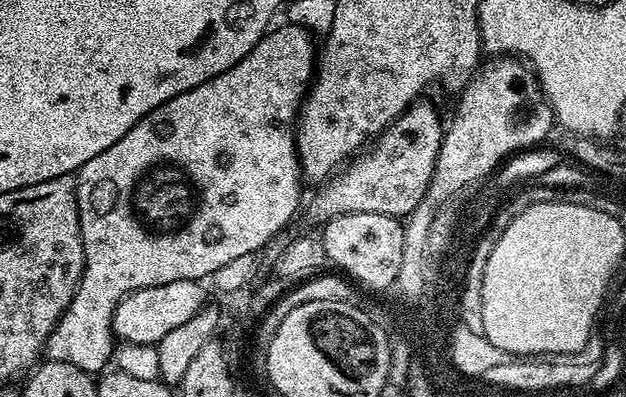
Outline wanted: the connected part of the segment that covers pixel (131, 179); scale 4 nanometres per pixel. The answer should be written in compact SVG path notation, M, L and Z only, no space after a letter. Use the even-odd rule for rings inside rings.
M285 22L284 27L279 25L273 26L265 35L258 41L258 45L254 45L254 49L250 49L250 53L246 53L246 57L242 57L242 61L238 61L236 67L226 69L226 73L218 73L218 77L206 80L202 85L198 85L194 89L190 89L186 93L178 93L178 97L166 101L164 106L154 109L146 117L142 117L142 121L138 121L134 125L134 129L127 131L123 139L114 141L114 145L110 145L110 149L102 149L102 153L98 153L98 157L90 157L90 161L86 161L86 165L82 165L78 174L75 176L76 180L76 204L80 210L80 232L82 233L82 245L84 246L84 278L78 286L74 297L70 301L70 305L64 311L63 317L58 321L58 325L54 325L54 329L50 333L50 337L44 342L43 354L51 361L62 361L63 363L73 363L78 369L87 371L89 373L100 373L109 366L114 350L114 336L112 333L112 315L116 312L116 307L124 296L130 291L137 291L138 289L146 289L147 287L157 287L158 285L166 285L170 281L186 281L187 279L194 279L197 281L207 280L216 272L222 265L227 265L230 261L236 260L237 257L246 257L247 255L256 255L261 249L267 247L271 239L277 238L281 234L280 230L291 221L296 215L296 210L301 210L302 199L300 203L300 183L302 184L302 176L300 174L300 159L296 155L296 136L294 134L293 120L297 118L300 110L300 105L304 101L306 88L309 86L311 75L314 71L314 64L318 58L317 48L312 48L313 36L310 34L307 27L298 27L295 23Z

